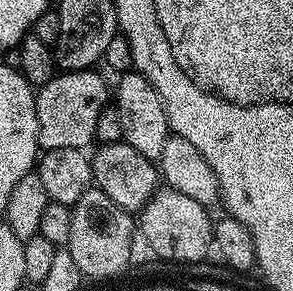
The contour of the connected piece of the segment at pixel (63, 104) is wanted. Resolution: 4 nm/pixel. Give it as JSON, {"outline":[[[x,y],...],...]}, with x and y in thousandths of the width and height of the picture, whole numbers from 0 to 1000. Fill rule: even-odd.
{"outline":[[[324,234],[218,244],[201,258],[181,258],[119,309],[130,491],[140,515],[198,505],[297,515],[300,495],[328,485],[334,395],[348,395],[375,347],[375,292],[328,247]]]}

